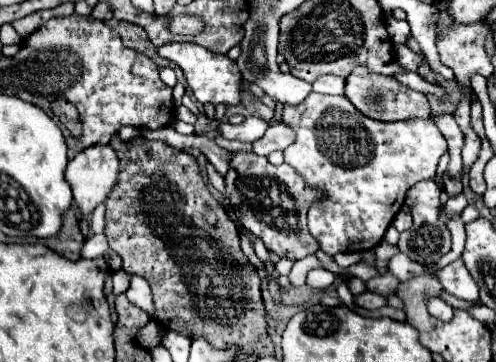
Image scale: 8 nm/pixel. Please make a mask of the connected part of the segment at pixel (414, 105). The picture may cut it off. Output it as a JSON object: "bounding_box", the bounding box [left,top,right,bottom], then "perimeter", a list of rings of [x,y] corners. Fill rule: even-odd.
{"bounding_box":[344,68,430,122],"perimeter":[[[364,68],[352,70],[352,74],[346,78],[346,92],[344,94],[362,114],[368,114],[370,118],[376,118],[376,120],[394,122],[394,120],[408,120],[408,118],[430,118],[430,104],[422,92],[416,92],[408,86],[402,86],[392,76],[372,74]]]}

